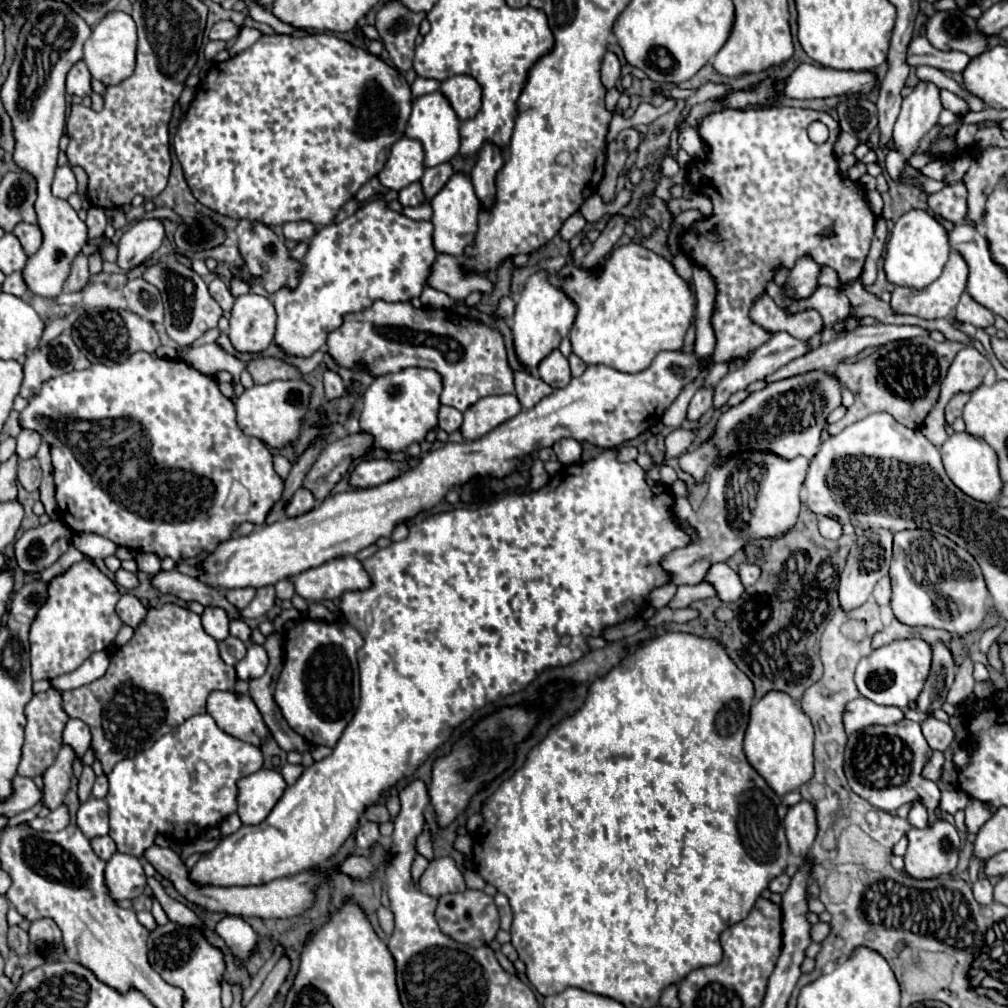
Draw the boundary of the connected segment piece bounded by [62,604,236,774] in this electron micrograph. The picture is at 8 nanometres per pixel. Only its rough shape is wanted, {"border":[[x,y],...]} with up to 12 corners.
{"border":[[148,608],[106,674],[62,692],[108,774],[234,666],[200,616]]}

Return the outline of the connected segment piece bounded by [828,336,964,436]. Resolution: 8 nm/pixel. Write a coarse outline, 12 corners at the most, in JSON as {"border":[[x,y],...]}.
{"border":[[888,342],[836,374],[856,400],[834,436],[874,412],[920,428],[964,344]]}

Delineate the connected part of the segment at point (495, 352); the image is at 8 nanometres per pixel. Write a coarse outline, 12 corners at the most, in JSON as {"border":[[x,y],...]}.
{"border":[[376,300],[330,332],[338,366],[432,368],[464,412],[514,392],[504,336]]}

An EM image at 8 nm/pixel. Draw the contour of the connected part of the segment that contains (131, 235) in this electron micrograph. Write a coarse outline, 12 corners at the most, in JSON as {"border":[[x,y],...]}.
{"border":[[142,220],[122,234],[118,266],[136,268],[160,248],[164,226]]}

